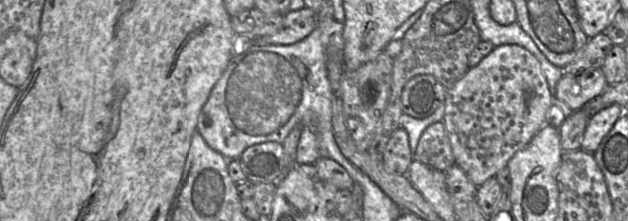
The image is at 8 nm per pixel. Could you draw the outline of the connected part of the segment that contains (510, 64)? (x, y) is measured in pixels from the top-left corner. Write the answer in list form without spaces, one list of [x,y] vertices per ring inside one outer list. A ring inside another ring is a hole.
[[[503,44],[494,47],[475,67],[469,67],[465,75],[447,89],[445,99],[445,125],[455,165],[459,166],[472,183],[480,187],[488,179],[508,165],[514,154],[524,148],[547,123],[547,114],[553,103],[548,82],[537,58],[518,44]]]

